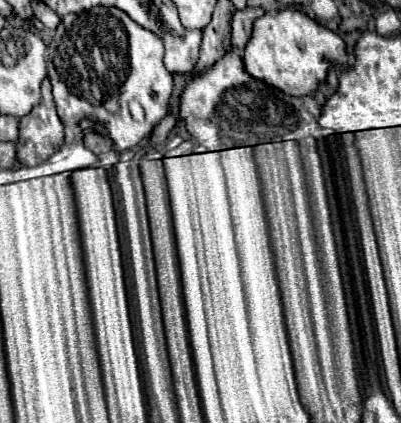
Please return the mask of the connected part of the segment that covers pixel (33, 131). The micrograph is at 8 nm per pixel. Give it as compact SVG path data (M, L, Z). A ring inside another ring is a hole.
M49 80L41 86L43 100L27 116L21 118L21 134L17 144L21 146L21 164L35 166L53 154L63 142L63 126L53 106Z

